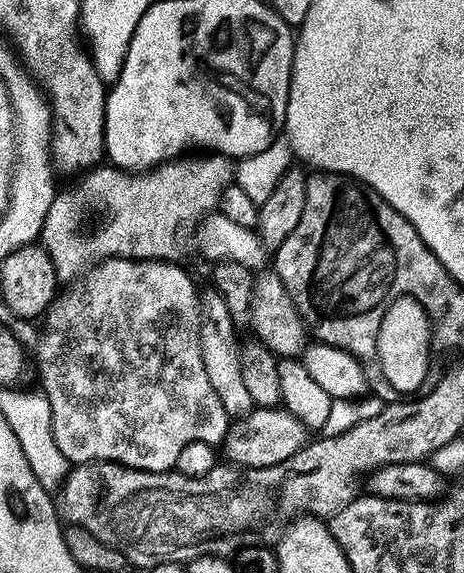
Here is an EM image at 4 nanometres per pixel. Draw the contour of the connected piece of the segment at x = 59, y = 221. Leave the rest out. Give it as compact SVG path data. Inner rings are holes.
M197 155L194 161L174 159L144 171L129 172L109 163L98 163L82 172L76 185L69 185L54 196L41 228L40 244L49 253L57 272L58 282L69 283L89 272L93 266L109 257L129 257L132 261L184 262L189 252L194 252L197 226L206 213L218 208L221 193L234 184L235 165L228 157ZM85 207L101 211L101 222L94 229L85 226L89 213Z

